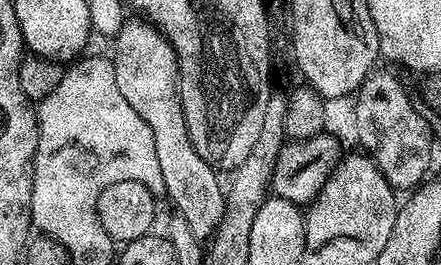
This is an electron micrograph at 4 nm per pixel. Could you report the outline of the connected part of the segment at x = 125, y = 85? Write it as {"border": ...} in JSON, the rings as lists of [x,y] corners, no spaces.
{"border":[[[126,20],[115,39],[111,57],[120,95],[147,123],[155,136],[159,172],[163,172],[164,193],[169,194],[176,213],[187,220],[188,227],[200,240],[212,239],[223,220],[225,192],[218,171],[195,152],[183,116],[183,104],[177,76],[177,57],[167,39],[148,20]]]}

